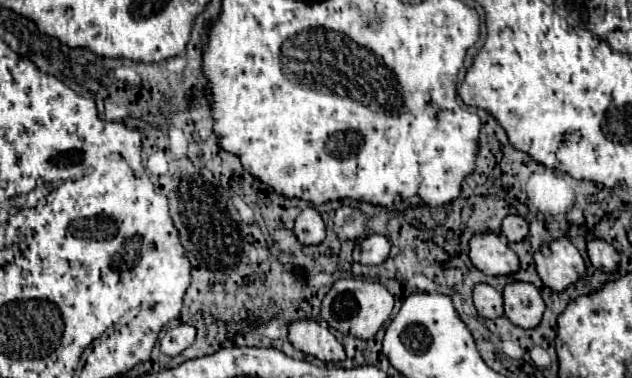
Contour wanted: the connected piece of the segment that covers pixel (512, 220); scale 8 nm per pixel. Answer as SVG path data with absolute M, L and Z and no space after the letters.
M510 214L502 220L502 234L508 238L508 242L520 242L528 236L528 222L522 216Z

